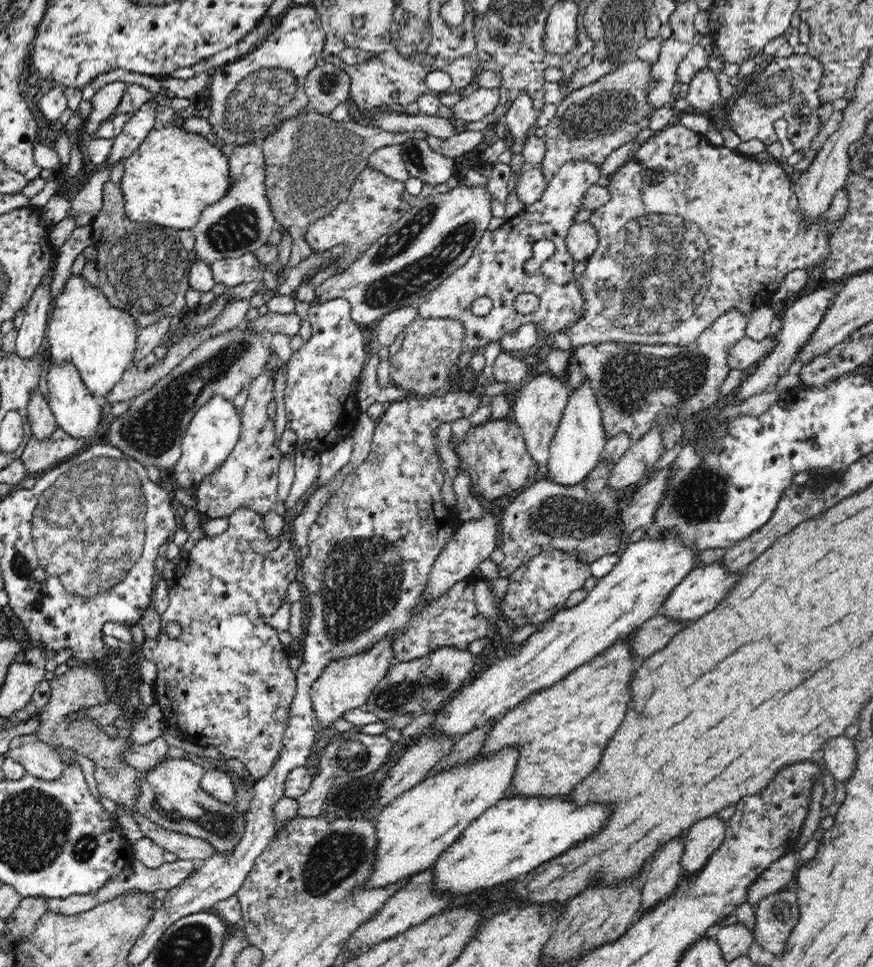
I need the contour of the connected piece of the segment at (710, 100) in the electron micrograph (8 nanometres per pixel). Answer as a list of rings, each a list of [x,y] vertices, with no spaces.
[[[708,67],[701,68],[688,86],[688,96],[685,102],[694,108],[697,114],[704,114],[712,108],[720,99],[717,75]]]

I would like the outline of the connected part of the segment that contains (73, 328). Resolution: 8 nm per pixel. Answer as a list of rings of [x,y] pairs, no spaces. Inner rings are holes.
[[[73,275],[65,282],[64,290],[53,304],[48,324],[46,340],[48,340],[50,358],[56,363],[72,363],[78,369],[80,379],[86,388],[100,400],[120,382],[124,371],[132,364],[137,347],[138,326],[130,313],[112,306],[106,296],[88,283],[82,275]]]

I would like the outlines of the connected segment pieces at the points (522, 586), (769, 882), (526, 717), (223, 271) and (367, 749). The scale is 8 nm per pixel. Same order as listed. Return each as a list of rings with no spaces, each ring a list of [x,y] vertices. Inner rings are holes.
[[[552,549],[542,552],[520,566],[508,579],[508,586],[504,596],[496,601],[503,620],[512,629],[524,626],[541,625],[551,619],[559,610],[564,609],[566,599],[574,590],[582,589],[586,579],[591,576],[588,562],[583,562],[579,556],[567,554],[563,550]]]
[[[793,852],[786,853],[764,869],[763,873],[748,887],[747,902],[752,906],[769,894],[782,891],[788,882],[792,882],[799,862]]]
[[[630,635],[624,640],[614,643],[604,649],[587,663],[578,665],[570,674],[561,678],[554,686],[544,690],[536,690],[508,714],[496,722],[492,730],[486,735],[482,748],[475,755],[477,760],[482,756],[500,752],[508,746],[517,746],[519,758],[516,761],[516,774],[512,777],[511,785],[507,788],[503,798],[512,796],[564,796],[599,764],[600,754],[606,748],[608,740],[614,736],[618,724],[624,718],[626,704],[630,700],[629,686],[631,678],[637,668],[635,658],[631,658],[629,649]]]
[[[252,252],[239,257],[218,259],[208,264],[216,284],[233,287],[243,282],[261,279],[259,261]]]
[[[350,730],[340,734],[334,742],[330,742],[324,748],[320,762],[318,762],[318,771],[313,777],[310,788],[297,798],[297,816],[319,816],[322,813],[321,806],[326,800],[326,794],[333,785],[333,779],[336,777],[348,776],[350,778],[362,778],[376,773],[381,768],[390,754],[394,742],[388,740],[382,734],[368,735],[358,733],[356,730]]]

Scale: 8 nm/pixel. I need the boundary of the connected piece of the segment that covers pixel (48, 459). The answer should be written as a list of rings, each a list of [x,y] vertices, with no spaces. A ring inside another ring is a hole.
[[[58,427],[47,439],[38,439],[32,434],[31,439],[26,443],[21,453],[21,461],[24,463],[27,472],[45,472],[55,465],[63,462],[63,458],[74,456],[86,439],[74,438],[64,429]]]

